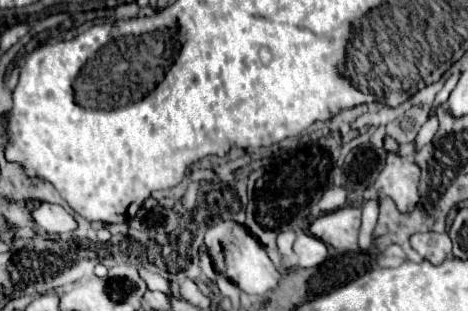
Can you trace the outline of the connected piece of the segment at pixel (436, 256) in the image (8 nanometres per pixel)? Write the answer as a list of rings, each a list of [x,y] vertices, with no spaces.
[[[428,233],[426,240],[422,235],[413,235],[410,238],[410,244],[416,249],[424,259],[428,259],[430,263],[440,263],[448,257],[452,243],[450,237],[446,233],[438,235],[438,233]]]

